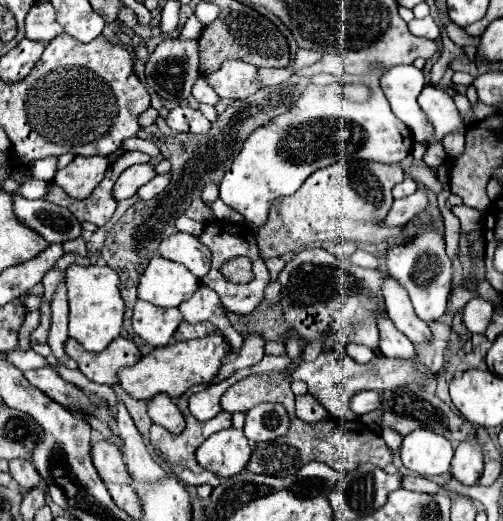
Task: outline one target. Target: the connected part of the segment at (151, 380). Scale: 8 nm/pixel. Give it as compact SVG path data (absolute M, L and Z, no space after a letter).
M206 336L188 342L172 342L162 348L154 348L148 356L140 358L134 366L118 372L118 382L128 396L136 400L150 400L156 394L168 394L180 398L192 384L210 384L222 366L222 358L228 350L226 336Z

